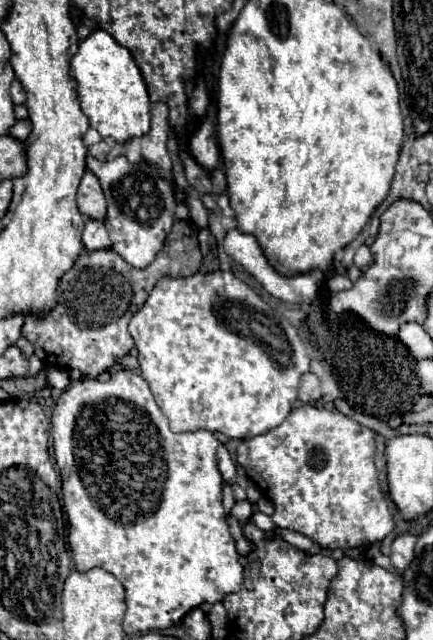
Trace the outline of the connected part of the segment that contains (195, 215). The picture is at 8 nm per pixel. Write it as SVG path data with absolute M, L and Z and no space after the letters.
M193 196L193 198L189 200L189 208L191 208L191 218L193 218L193 222L195 222L199 228L205 228L209 214L207 214L203 202L201 202L197 196Z

